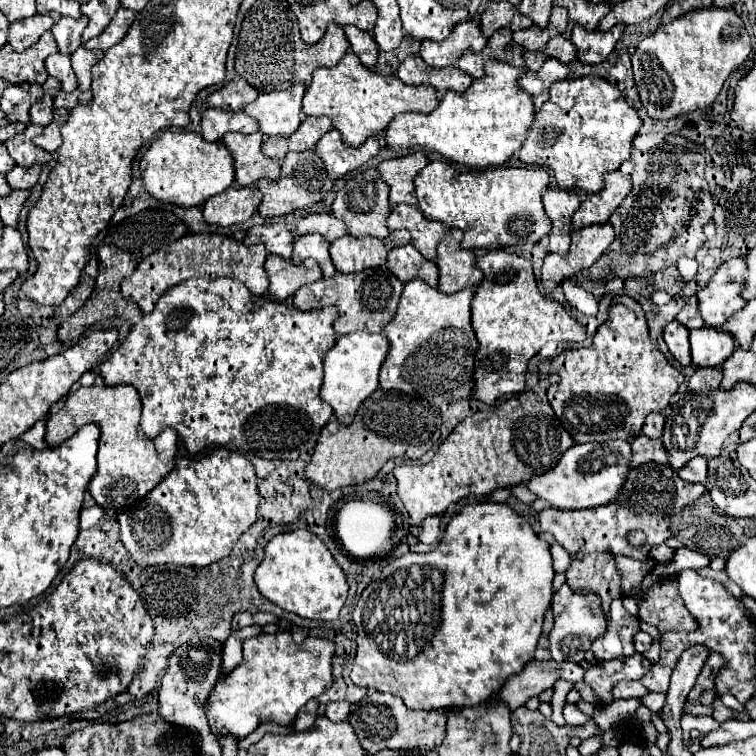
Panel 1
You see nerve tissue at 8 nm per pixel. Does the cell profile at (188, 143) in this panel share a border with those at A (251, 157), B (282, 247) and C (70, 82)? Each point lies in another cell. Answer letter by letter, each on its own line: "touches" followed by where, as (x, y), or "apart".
A: touches (232, 160)
B: apart
C: apart

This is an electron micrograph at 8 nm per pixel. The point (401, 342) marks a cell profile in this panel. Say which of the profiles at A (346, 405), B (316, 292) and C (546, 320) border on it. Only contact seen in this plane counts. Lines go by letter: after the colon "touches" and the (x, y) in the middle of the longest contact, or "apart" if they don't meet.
A: touches (384, 357)
B: touches (396, 308)
C: touches (476, 340)

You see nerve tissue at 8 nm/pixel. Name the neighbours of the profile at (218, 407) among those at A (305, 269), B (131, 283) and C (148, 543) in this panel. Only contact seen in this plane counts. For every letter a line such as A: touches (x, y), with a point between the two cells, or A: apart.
A: touches (275, 299)
B: touches (206, 277)
C: touches (232, 450)

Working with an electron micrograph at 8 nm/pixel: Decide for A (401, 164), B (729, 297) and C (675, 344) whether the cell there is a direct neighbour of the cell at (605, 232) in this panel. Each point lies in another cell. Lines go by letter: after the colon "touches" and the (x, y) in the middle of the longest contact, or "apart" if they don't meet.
A: apart
B: apart
C: apart

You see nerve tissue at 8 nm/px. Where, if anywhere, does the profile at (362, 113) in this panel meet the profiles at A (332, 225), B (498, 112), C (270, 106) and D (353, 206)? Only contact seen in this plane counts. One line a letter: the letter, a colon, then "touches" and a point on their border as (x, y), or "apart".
A: apart
B: touches (411, 112)
C: touches (301, 102)
D: apart

